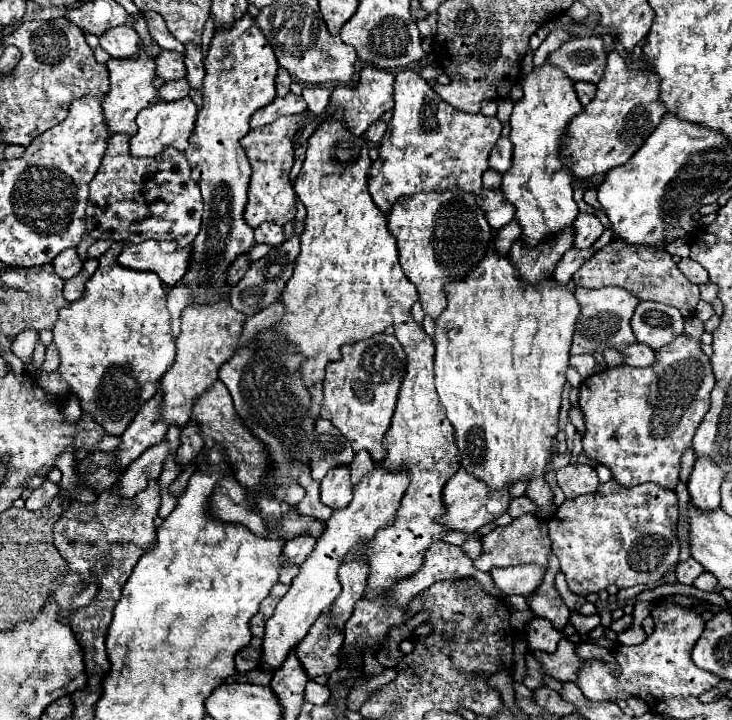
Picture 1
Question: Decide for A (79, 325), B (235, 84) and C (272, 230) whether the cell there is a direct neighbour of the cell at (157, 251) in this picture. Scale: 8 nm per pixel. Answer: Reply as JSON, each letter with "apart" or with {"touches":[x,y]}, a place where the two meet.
{"A":{"touches":[139,270]},"B":{"touches":[188,263]},"C":"apart"}

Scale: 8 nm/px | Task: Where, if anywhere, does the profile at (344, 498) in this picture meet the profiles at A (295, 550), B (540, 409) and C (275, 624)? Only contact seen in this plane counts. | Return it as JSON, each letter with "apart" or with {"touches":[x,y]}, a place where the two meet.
{"A":"apart","B":"apart","C":{"touches":[350,501]}}

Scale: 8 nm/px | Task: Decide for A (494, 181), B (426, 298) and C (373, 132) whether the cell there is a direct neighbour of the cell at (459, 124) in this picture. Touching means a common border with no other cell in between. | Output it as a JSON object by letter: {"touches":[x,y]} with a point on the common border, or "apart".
{"A":{"touches":[481,177]},"B":{"touches":[433,191]},"C":{"touches":[383,134]}}

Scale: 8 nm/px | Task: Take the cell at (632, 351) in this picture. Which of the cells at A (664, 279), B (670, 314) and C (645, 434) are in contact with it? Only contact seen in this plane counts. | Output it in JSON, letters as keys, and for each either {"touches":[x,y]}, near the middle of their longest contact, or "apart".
{"A":"apart","B":{"touches":[647,345]},"C":{"touches":[642,367]}}

